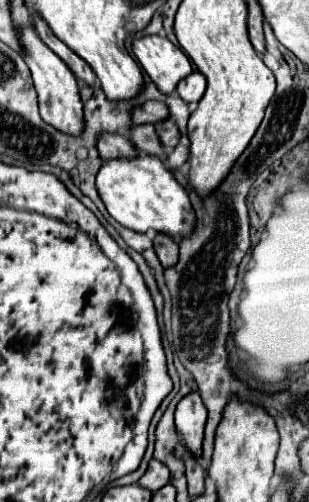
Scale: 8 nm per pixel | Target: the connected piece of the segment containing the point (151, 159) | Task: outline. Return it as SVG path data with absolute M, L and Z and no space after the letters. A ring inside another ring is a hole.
M136 155L136 159L108 159L102 163L96 175L96 189L104 201L108 213L124 227L146 233L166 233L172 237L184 237L194 227L194 211L186 189L164 167L162 159L154 155Z

